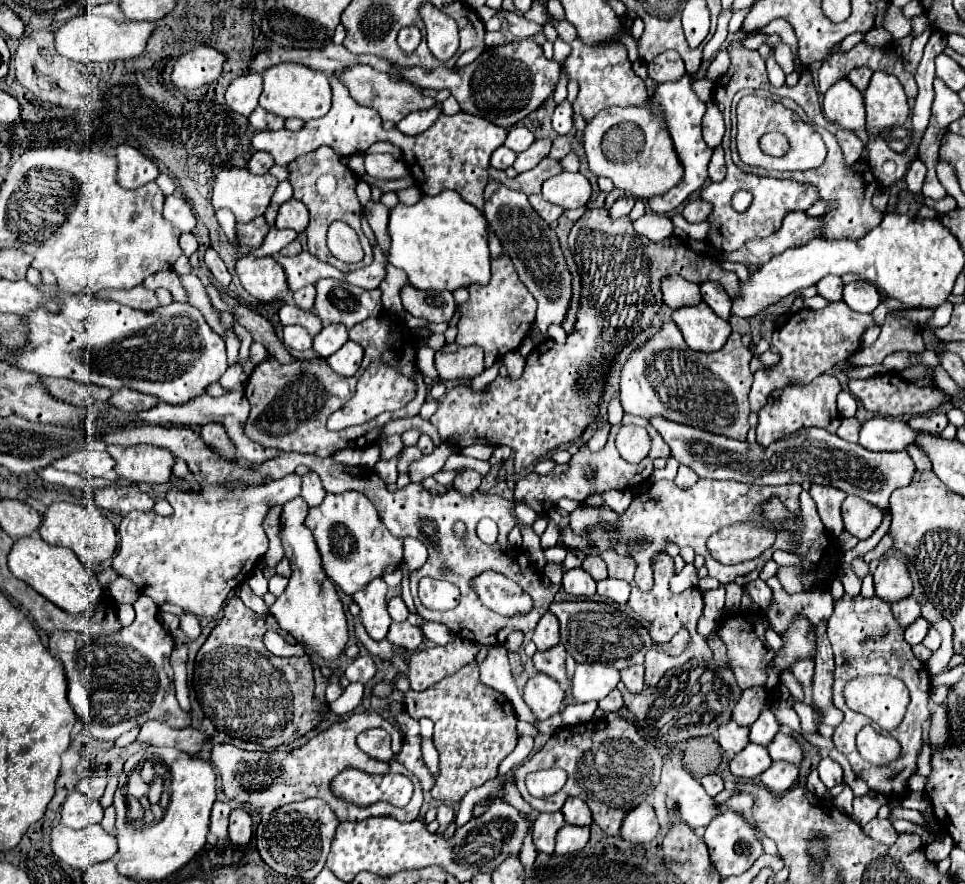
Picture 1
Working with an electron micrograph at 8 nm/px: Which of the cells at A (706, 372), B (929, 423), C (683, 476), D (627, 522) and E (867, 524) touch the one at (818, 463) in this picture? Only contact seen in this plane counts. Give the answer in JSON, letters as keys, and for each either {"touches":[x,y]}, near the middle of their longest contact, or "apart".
{"A":{"touches":[697,427]},"B":"apart","C":{"touches":[691,468]},"D":{"touches":[729,479]},"E":{"touches":[867,501]}}

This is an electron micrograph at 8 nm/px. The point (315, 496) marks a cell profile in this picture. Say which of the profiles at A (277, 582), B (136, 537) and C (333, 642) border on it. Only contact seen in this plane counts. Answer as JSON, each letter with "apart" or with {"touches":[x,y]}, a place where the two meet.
{"A":"apart","B":{"touches":[300,486]},"C":{"touches":[305,500]}}

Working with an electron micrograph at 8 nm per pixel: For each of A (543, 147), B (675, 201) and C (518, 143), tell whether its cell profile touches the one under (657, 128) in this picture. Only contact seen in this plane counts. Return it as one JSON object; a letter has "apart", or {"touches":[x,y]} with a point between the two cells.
{"A":"apart","B":{"touches":[673,148]},"C":"apart"}

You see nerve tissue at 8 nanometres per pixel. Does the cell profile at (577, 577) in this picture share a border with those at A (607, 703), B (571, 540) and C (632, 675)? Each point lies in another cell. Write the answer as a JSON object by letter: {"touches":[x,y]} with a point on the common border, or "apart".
{"A":"apart","B":"apart","C":"apart"}

